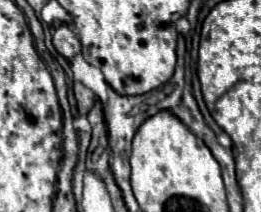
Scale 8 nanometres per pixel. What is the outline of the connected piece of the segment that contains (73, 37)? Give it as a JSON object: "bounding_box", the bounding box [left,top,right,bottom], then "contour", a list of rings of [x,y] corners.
{"bounding_box":[53,24,81,60],"contour":[[[65,24],[55,28],[55,32],[53,32],[53,46],[67,60],[73,60],[73,56],[81,52],[81,44],[79,44],[77,34],[73,34],[73,30],[69,30]]]}

